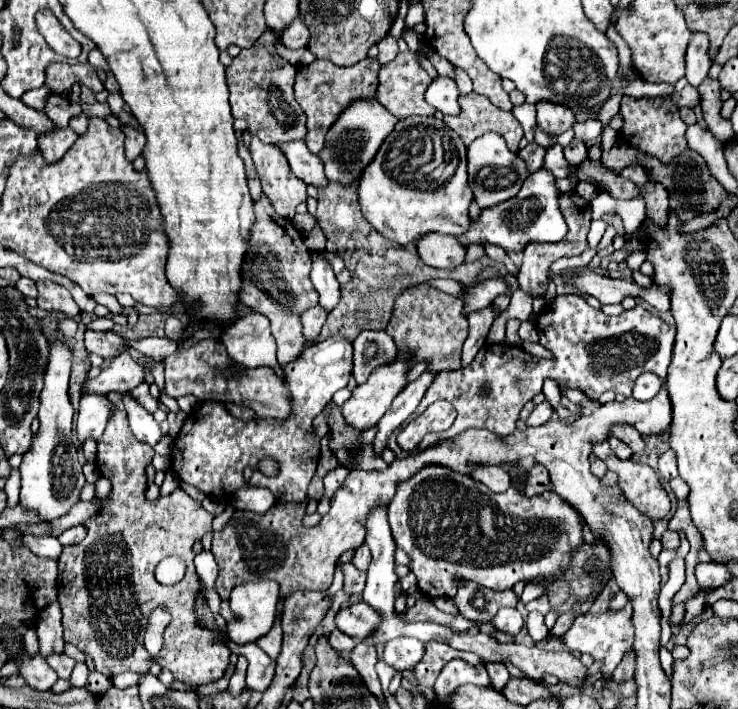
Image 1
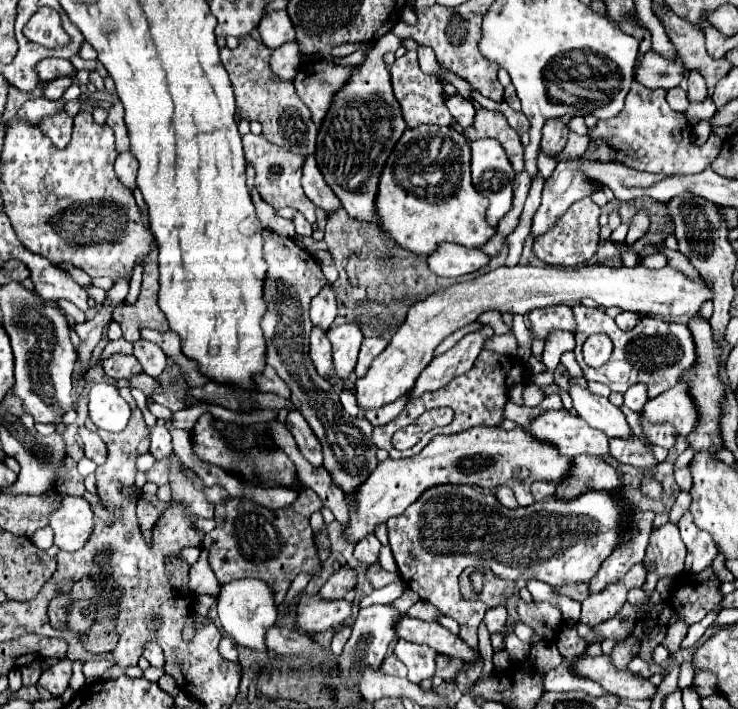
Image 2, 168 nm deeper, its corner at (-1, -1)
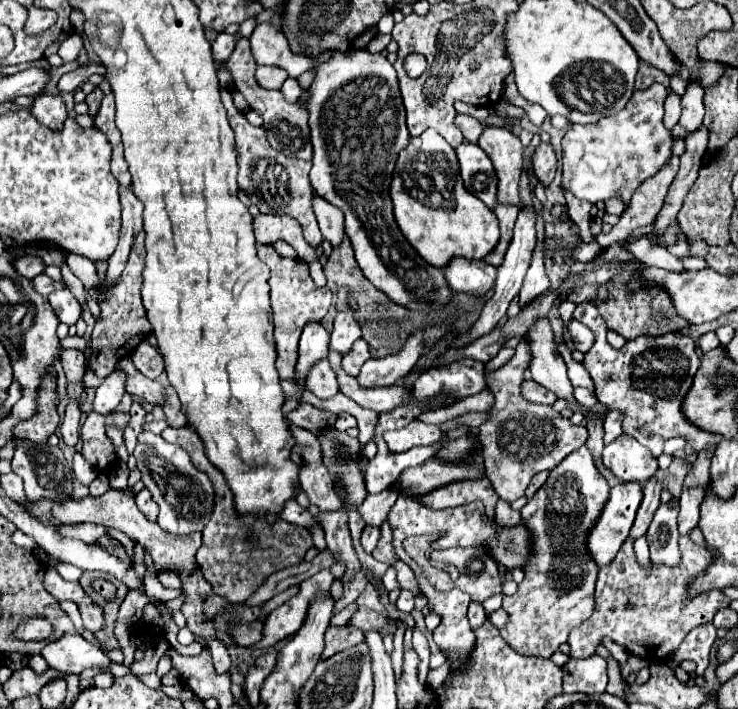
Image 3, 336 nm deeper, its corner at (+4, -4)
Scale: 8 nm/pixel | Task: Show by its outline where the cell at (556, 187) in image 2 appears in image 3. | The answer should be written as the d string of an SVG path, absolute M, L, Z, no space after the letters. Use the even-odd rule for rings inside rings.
M654 83L646 91L636 91L620 113L592 125L572 125L562 139L562 189L590 203L618 197L628 207L636 187L656 175L672 155L672 133L662 123L666 97L666 87Z

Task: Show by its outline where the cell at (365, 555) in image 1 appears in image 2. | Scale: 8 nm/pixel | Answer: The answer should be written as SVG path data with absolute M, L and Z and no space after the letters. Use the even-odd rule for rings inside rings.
M369 534L369 538L363 538L355 550L353 550L353 556L359 560L359 562L365 562L365 564L375 564L379 560L379 550L381 550L381 542L375 538L375 534Z

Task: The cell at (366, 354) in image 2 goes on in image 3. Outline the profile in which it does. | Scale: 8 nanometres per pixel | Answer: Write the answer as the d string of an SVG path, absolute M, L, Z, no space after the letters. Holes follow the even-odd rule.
M358 339L352 349L342 355L342 369L352 373L354 377L360 373L360 367L370 359L370 351L368 351L368 343L364 339Z

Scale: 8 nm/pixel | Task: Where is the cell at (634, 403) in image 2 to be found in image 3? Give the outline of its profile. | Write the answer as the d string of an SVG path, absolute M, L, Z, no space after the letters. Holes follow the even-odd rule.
M608 411L603 423L604 443L612 443L622 433L622 417L616 411Z

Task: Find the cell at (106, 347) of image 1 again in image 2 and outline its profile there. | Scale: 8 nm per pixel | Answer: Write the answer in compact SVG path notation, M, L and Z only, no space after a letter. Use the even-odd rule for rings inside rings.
M113 354L105 360L101 360L103 370L107 376L115 378L115 380L127 380L133 374L141 372L141 364L137 362L135 356L127 356L127 354Z

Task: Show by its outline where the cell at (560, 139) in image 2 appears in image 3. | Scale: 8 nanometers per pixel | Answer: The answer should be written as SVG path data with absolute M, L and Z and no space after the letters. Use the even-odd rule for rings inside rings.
M540 143L538 149L534 151L534 175L538 177L538 181L548 187L554 179L554 173L556 173L556 155L554 155L554 149L552 145L546 145L546 143Z

